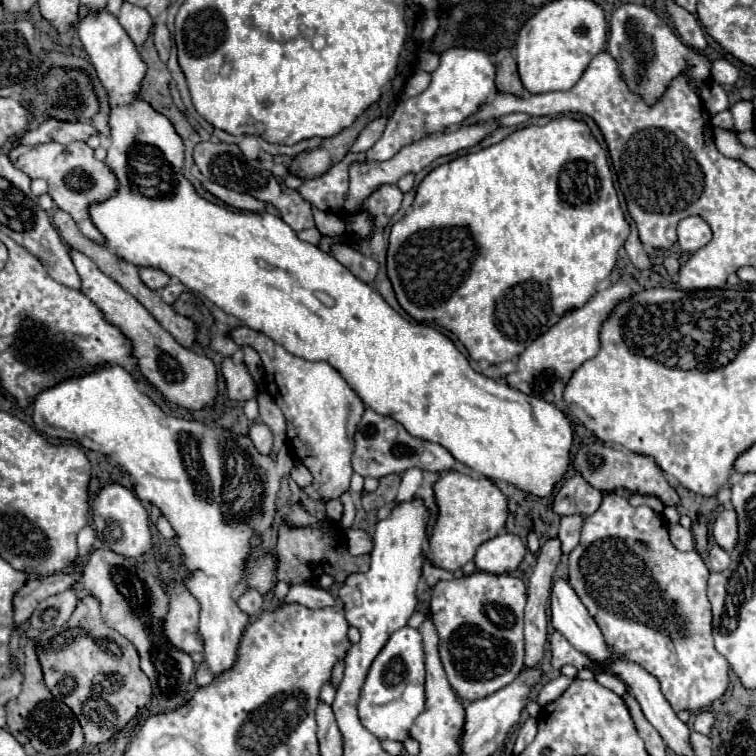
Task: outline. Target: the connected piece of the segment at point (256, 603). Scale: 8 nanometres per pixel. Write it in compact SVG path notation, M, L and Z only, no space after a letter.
M245 590L241 596L239 596L239 606L251 616L251 614L255 614L259 608L261 608L261 604L263 604L263 596L259 594L259 592L255 592L255 590Z

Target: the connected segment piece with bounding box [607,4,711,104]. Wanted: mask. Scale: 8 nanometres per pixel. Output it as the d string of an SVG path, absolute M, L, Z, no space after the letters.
M621 4L611 14L609 26L611 32L607 40L607 52L619 60L619 68L627 86L645 102L655 104L665 94L671 80L679 74L693 76L697 84L709 84L711 64L707 56L687 48L653 10L637 4Z

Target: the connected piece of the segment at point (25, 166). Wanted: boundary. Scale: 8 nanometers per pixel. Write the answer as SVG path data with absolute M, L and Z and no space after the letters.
M47 142L39 146L17 144L9 152L9 158L13 166L25 172L27 176L43 178L49 184L49 196L55 200L55 204L73 216L73 220L89 240L103 244L103 234L95 230L95 224L87 214L87 206L91 206L91 202L105 202L107 198L111 198L111 194L115 194L115 190L119 188L119 182L115 174L111 174L111 168L105 162L95 160L93 150L85 142L71 142L71 144Z

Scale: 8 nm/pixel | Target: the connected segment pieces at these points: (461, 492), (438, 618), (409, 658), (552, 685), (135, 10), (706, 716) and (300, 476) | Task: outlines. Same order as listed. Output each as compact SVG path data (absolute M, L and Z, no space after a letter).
M455 470L445 472L443 478L435 482L433 494L439 508L439 516L431 530L429 546L423 552L423 558L427 556L437 568L457 572L469 560L473 560L477 548L483 542L495 538L505 530L507 498L489 478L471 476L467 472L455 472Z
M475 572L439 582L431 592L429 612L439 634L439 656L447 680L463 700L485 698L507 686L523 668L523 608L527 590L521 578Z
M403 626L393 632L379 656L375 658L359 700L361 724L379 740L403 742L409 738L413 720L425 708L425 654L417 628Z
M559 676L559 678L547 682L547 684L541 688L541 692L539 692L537 704L539 704L539 706L545 706L545 704L557 700L557 698L567 690L569 684L571 684L571 678L567 678L567 676Z
M123 2L117 18L119 18L119 24L125 28L125 32L129 34L129 38L135 42L135 46L141 46L147 40L153 26L153 18L147 14L147 10L135 4Z
M701 712L701 714L695 718L693 730L695 730L695 732L699 732L699 734L705 734L705 736L711 736L713 722L715 722L715 716L713 716L711 712Z
M297 464L293 470L291 470L291 478L303 488L303 486L307 486L307 484L311 484L311 474L309 474L309 470L305 468L305 466L301 466L301 464Z

